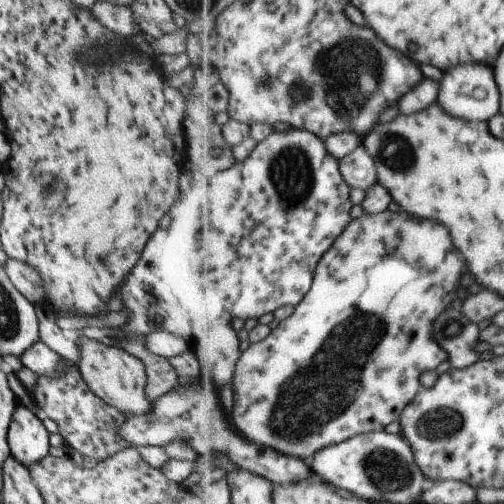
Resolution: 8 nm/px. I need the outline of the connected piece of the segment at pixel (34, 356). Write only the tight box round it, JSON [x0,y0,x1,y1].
[19,341,65,377]

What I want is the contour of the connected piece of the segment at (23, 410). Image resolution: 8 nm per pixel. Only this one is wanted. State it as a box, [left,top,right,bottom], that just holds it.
[7,404,49,470]

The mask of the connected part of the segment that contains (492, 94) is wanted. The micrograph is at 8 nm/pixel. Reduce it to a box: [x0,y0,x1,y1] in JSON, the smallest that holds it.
[440,62,500,122]

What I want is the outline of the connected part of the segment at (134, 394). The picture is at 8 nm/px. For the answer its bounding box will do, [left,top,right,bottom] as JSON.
[77,336,152,415]

